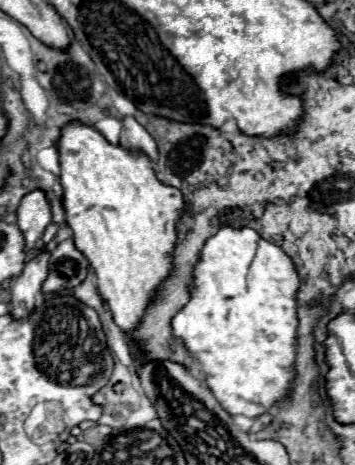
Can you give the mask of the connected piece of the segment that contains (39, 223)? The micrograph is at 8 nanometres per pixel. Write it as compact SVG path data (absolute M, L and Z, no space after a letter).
M41 190L29 192L21 200L19 210L17 210L17 228L23 234L25 250L31 250L33 246L37 246L49 222L51 222L51 210L49 210L45 192Z

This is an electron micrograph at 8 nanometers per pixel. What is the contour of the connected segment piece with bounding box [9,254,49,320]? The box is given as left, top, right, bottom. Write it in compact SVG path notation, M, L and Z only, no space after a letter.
M39 254L25 264L23 272L15 278L11 286L11 310L13 320L23 320L35 310L35 296L41 292L41 284L47 278L49 254Z

